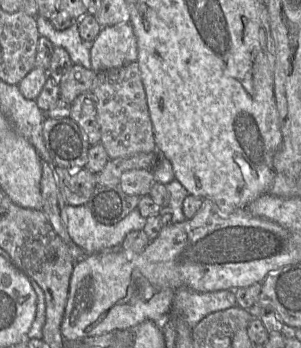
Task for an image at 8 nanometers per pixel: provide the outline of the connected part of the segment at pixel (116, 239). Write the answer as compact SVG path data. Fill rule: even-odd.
M87 205L65 206L67 231L73 242L87 255L120 249L126 235L143 230L146 218L135 209L113 225L98 222Z

